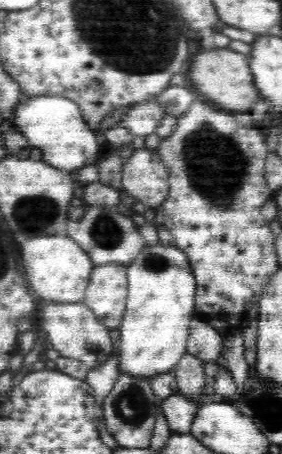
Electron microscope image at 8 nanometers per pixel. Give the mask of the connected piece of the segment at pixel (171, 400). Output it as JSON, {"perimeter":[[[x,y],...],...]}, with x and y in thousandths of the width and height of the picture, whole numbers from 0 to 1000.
{"perimeter":[[[638,863],[567,881],[567,903],[589,916],[606,954],[677,956],[681,927],[702,905],[702,885]]]}

